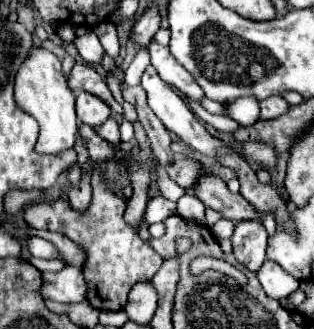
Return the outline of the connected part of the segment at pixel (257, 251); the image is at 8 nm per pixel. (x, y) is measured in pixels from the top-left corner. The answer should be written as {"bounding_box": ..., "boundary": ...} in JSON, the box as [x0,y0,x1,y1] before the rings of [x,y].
{"bounding_box":[232,222,268,272],"boundary":[[[238,222],[232,234],[232,248],[236,260],[252,272],[258,272],[266,260],[268,248],[268,234],[262,222]]]}

